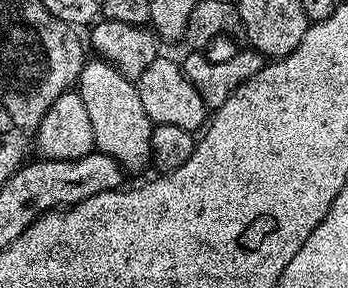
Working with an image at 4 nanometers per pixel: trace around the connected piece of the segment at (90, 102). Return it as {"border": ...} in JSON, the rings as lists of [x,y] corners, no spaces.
{"border":[[[89,58],[76,82],[75,91],[83,98],[83,106],[87,106],[87,114],[91,117],[96,151],[118,160],[126,173],[132,174],[145,167],[148,169],[153,159],[151,134],[154,123],[149,119],[147,110],[143,110],[136,83],[119,74],[119,70],[107,61]]]}

